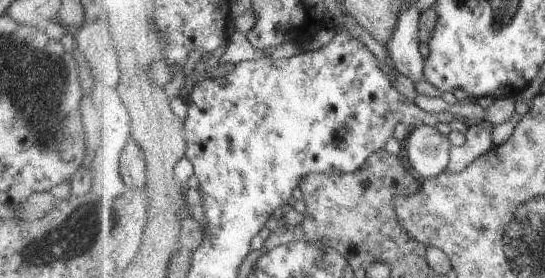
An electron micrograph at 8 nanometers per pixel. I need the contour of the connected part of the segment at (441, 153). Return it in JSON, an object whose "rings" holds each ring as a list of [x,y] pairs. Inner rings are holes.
{"rings":[[[424,125],[413,129],[405,147],[413,170],[425,180],[447,171],[453,145],[449,135],[441,134],[434,126]]]}

